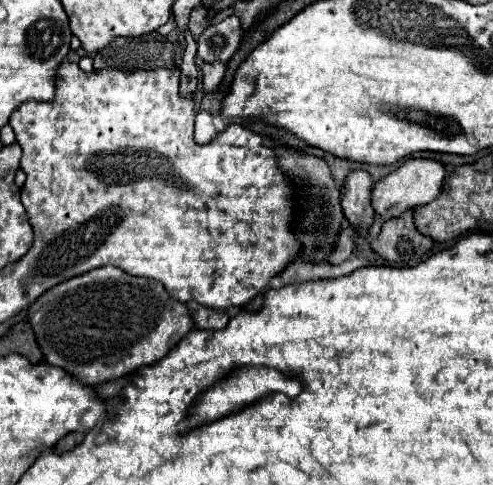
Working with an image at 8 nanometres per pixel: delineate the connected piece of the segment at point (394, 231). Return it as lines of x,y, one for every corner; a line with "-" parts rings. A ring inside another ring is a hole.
408,209
402,217
390,219
382,225
380,235
370,243
372,251
378,253
386,261
398,261
398,253
414,251
414,253
426,253
430,251
434,241
414,227
412,211

